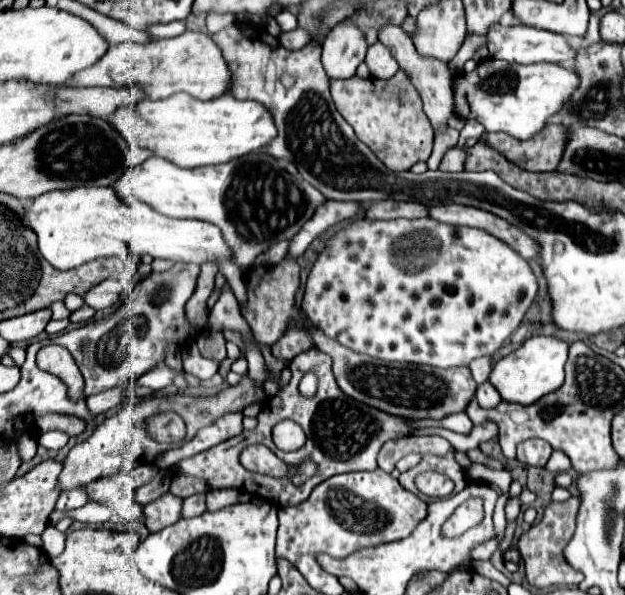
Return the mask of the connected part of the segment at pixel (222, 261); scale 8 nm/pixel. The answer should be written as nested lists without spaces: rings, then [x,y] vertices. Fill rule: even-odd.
[[[78,186],[52,190],[32,200],[24,218],[38,234],[40,254],[58,270],[70,270],[96,258],[120,256],[120,248],[126,248],[136,256],[150,254],[152,258],[170,262],[188,262],[196,266],[214,262],[229,283],[240,281],[239,268],[232,260],[232,248],[226,244],[218,226],[204,220],[168,218],[138,200],[126,204],[111,187]]]

